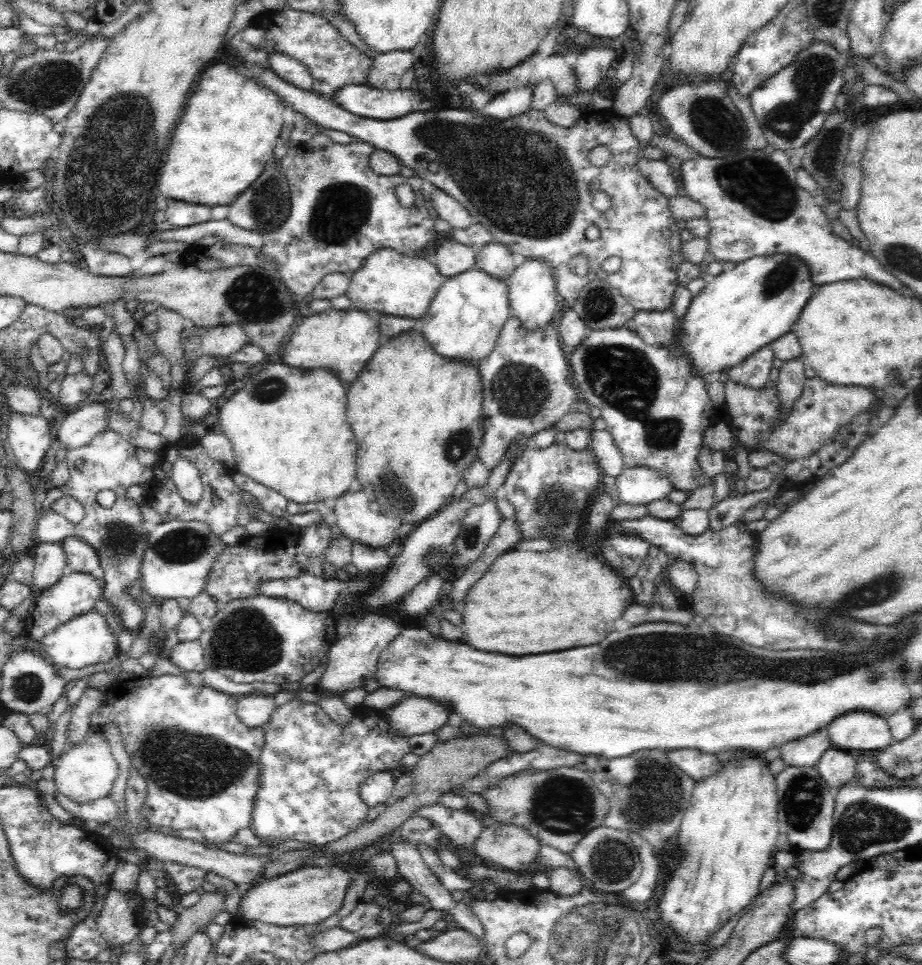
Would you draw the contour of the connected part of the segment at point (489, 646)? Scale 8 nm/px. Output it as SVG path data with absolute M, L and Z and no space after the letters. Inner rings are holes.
M566 549L548 551L508 552L500 556L488 571L466 592L463 623L468 642L474 648L486 652L504 652L508 656L528 656L532 652L560 652L568 648L598 644L610 632L615 631L615 621L622 617L625 608L633 604L632 591L605 561L592 553L562 552Z

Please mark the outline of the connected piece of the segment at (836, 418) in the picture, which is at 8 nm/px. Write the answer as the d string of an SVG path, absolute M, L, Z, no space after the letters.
M818 377L807 379L800 400L794 404L784 424L771 428L777 415L777 396L773 385L752 390L732 381L726 382L726 417L736 432L737 440L751 451L770 450L784 460L792 462L814 456L824 444L832 444L842 428L846 428L858 414L882 408L883 402L874 390L864 387L839 387Z

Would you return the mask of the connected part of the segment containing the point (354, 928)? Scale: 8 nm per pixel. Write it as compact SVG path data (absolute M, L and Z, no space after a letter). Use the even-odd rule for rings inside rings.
M360 902L348 916L340 921L339 927L356 934L358 940L382 936L391 927L390 911L380 909L372 903ZM362 936L362 938L360 938Z

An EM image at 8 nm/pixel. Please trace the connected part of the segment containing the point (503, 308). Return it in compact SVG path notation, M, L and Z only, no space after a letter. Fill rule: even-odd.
M475 268L462 272L440 286L427 314L421 318L422 326L418 331L438 356L478 366L492 352L500 330L511 316L507 294L506 282L490 278Z

